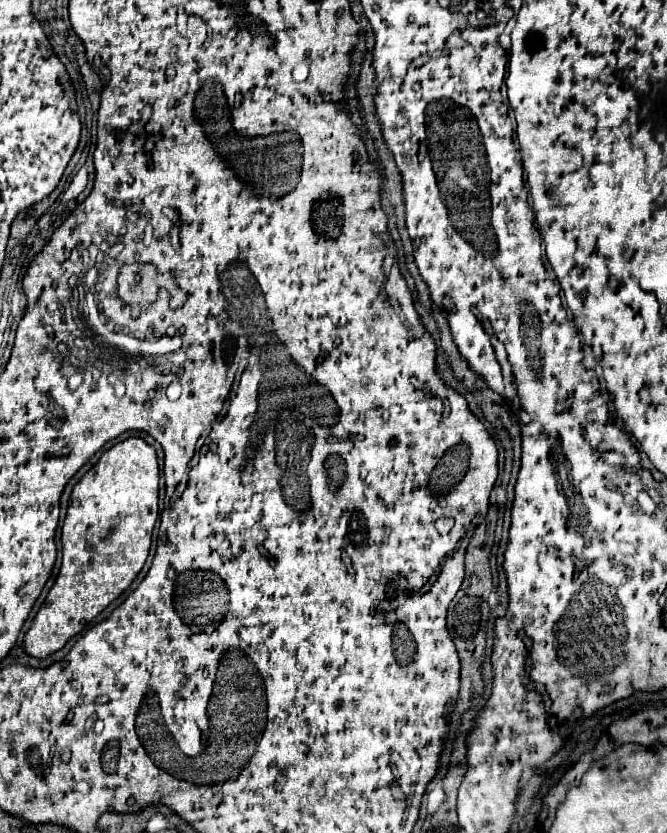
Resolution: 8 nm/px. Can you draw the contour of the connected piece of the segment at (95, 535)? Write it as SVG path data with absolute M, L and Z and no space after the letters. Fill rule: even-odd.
M128 437L120 443L116 443L114 447L110 447L108 451L102 453L102 457L98 459L98 463L74 485L72 489L72 495L70 495L70 501L76 501L78 507L68 507L68 513L66 513L66 519L64 519L64 525L62 525L62 567L60 567L60 573L56 577L56 583L52 585L48 597L46 597L46 605L42 605L32 621L32 627L28 629L28 633L24 635L24 651L32 657L38 657L38 659L44 659L52 653L56 653L58 649L62 649L76 633L82 631L84 623L92 621L104 607L108 607L124 589L130 587L130 583L134 581L134 577L140 573L140 569L144 567L146 563L146 557L148 557L148 549L150 549L150 543L152 543L152 529L154 529L154 523L158 519L158 479L160 479L160 471L158 471L158 461L156 461L156 451L154 447L150 447L144 439L140 437Z

